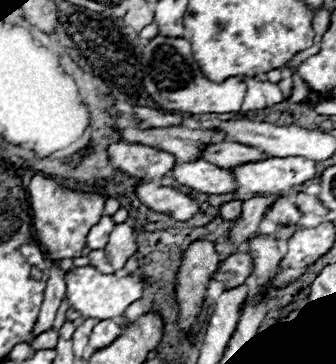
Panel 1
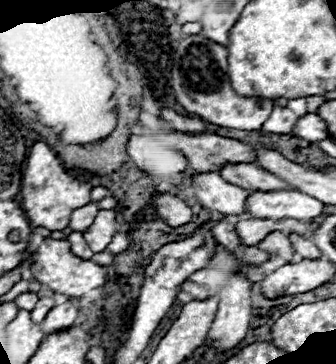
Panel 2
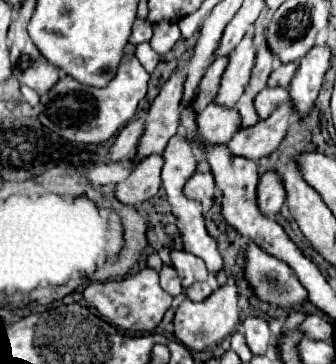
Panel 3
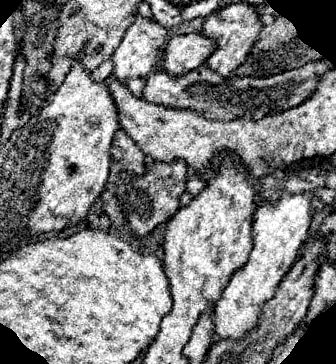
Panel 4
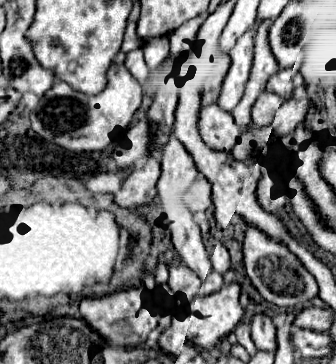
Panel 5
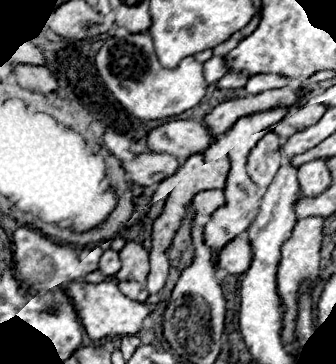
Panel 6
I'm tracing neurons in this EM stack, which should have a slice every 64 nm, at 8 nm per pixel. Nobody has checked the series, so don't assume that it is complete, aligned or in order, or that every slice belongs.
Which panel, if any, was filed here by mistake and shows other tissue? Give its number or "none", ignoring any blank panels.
4

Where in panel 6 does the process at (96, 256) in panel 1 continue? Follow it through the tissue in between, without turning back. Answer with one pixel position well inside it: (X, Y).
(135, 291)

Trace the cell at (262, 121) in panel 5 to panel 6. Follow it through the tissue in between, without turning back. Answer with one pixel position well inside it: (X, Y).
(315, 177)

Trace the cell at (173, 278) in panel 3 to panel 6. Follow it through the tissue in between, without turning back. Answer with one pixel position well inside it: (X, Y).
(109, 264)

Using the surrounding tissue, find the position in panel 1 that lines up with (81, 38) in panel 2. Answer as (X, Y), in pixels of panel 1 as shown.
(46, 66)

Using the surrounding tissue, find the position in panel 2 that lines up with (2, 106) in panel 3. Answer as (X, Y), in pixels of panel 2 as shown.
(179, 0)

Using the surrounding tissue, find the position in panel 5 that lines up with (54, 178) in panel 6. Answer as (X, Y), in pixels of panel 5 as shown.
(77, 249)

